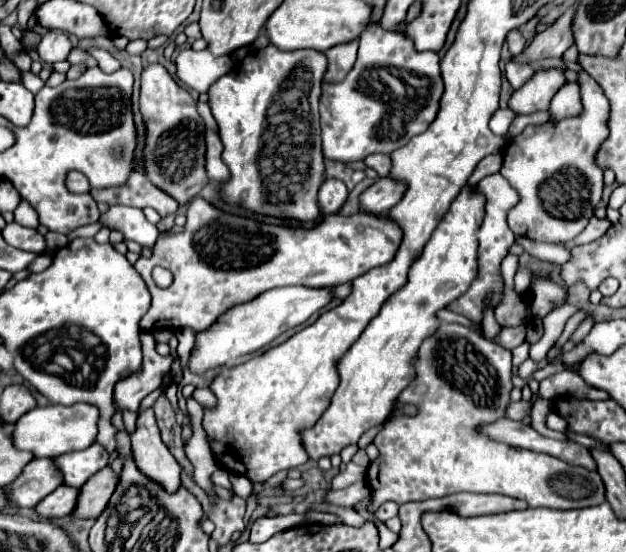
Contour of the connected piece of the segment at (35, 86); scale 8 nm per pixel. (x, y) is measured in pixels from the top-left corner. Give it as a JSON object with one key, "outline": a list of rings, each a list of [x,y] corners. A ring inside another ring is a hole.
{"outline":[[[20,71],[20,83],[22,83],[28,91],[32,91],[32,93],[38,93],[38,91],[44,87],[44,81],[42,81],[38,75],[34,75],[32,71]]]}

